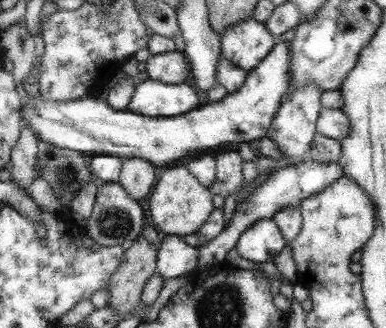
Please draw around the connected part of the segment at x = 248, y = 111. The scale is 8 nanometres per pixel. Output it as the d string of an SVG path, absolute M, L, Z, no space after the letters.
M277 40L270 54L246 72L245 81L236 93L228 93L215 102L204 102L182 116L151 118L127 110L111 109L103 100L85 96L72 101L43 101L28 97L22 117L37 139L61 149L87 156L108 155L119 158L144 159L153 165L189 155L189 151L205 151L225 143L248 143L267 135L271 121L290 90L290 45Z

